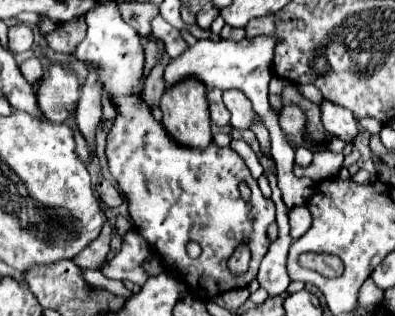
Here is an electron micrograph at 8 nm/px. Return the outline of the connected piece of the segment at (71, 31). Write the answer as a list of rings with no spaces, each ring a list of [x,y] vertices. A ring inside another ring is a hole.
[[[77,17],[67,23],[59,23],[51,33],[45,33],[43,39],[45,43],[55,51],[55,53],[73,53],[75,47],[83,41],[85,37],[85,19]]]

